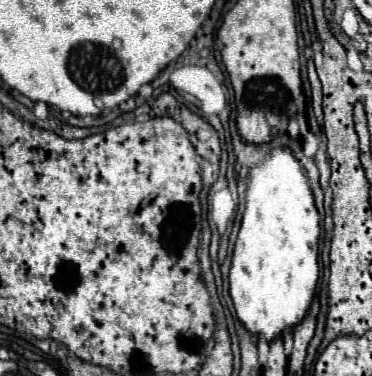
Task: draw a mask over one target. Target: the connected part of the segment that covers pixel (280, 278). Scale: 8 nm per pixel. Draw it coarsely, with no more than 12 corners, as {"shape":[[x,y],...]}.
{"shape":[[285,148],[251,170],[229,270],[269,344],[319,280],[319,212]]}

